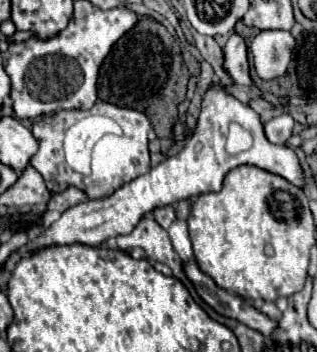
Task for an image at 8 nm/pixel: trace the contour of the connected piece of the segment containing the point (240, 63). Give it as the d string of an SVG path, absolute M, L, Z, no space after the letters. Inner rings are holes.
M232 35L225 47L223 47L223 69L229 73L229 77L237 83L237 85L253 85L251 77L249 77L248 53L245 45L237 42L237 38ZM231 43L233 43L234 51ZM243 48L243 51L240 51Z

